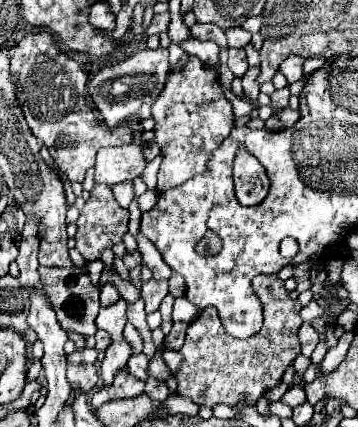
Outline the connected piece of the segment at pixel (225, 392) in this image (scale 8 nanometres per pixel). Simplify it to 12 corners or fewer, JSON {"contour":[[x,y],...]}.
{"contour":[[257,276],[265,324],[229,336],[213,306],[189,324],[179,396],[257,402],[299,354],[301,306]]}

